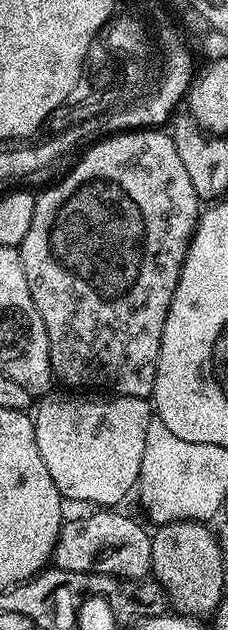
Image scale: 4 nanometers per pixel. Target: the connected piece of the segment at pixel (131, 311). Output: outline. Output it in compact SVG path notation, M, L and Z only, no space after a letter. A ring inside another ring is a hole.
M128 130L92 143L83 153L84 156L68 170L64 180L57 181L52 188L36 195L33 222L29 225L29 234L25 234L22 244L18 247L19 257L23 263L25 278L29 282L33 306L37 306L45 322L45 330L49 334L49 362L54 379L58 383L60 380L63 383L60 385L71 390L106 390L116 396L147 398L155 391L157 358L161 354L161 334L165 330L165 318L169 314L169 306L177 290L183 259L195 232L201 201L193 190L193 182L189 182L189 174L177 154L177 146L173 146L173 138L166 131Z

